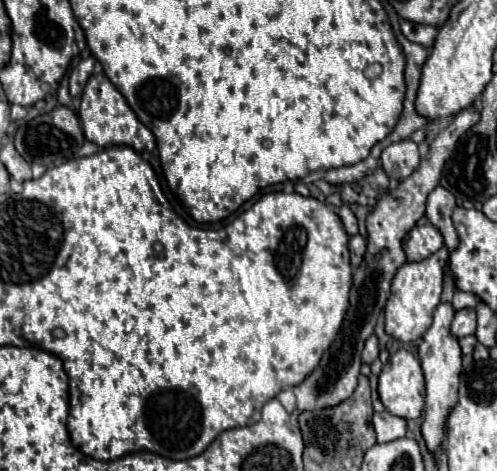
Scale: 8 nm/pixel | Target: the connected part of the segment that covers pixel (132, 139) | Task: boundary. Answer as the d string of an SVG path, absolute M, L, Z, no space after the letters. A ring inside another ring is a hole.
M93 73L89 77L89 81L83 89L83 95L81 95L79 115L81 115L81 125L85 131L85 137L89 141L97 143L99 147L129 145L135 151L143 151L143 149L151 151L155 147L153 133L143 123L139 123L137 115L131 111L131 107L123 99L123 95L117 91L117 87L103 73Z

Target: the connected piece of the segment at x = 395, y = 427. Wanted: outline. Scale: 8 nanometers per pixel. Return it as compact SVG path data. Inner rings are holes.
M389 411L375 413L373 427L377 431L377 443L389 443L407 435L407 421L391 415Z

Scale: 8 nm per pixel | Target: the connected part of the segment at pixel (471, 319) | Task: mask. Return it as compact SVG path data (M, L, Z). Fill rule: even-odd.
M463 309L463 311L455 313L453 323L451 323L451 335L455 339L473 335L475 333L475 317L477 317L475 309Z

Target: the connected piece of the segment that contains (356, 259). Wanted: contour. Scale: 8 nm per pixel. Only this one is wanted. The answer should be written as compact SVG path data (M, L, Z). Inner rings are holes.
M353 235L349 240L350 260L352 266L358 267L367 251L367 243L361 235Z

